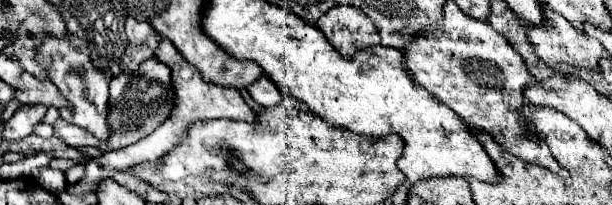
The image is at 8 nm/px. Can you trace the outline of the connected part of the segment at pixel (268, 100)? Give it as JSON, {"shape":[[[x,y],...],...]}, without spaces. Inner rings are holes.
{"shape":[[[263,73],[259,77],[259,81],[251,83],[251,87],[247,91],[263,107],[271,107],[281,101],[281,91],[277,85],[271,85],[271,79],[267,79],[267,73]]]}

